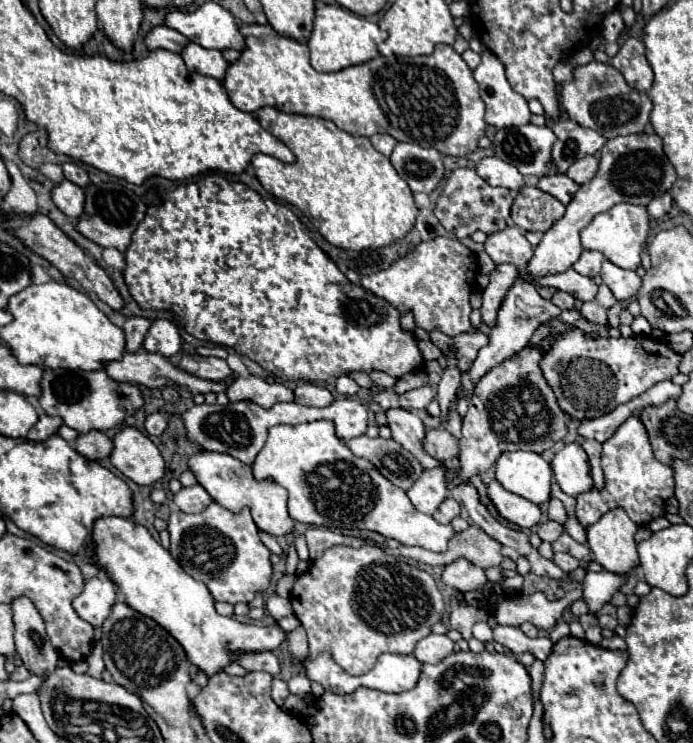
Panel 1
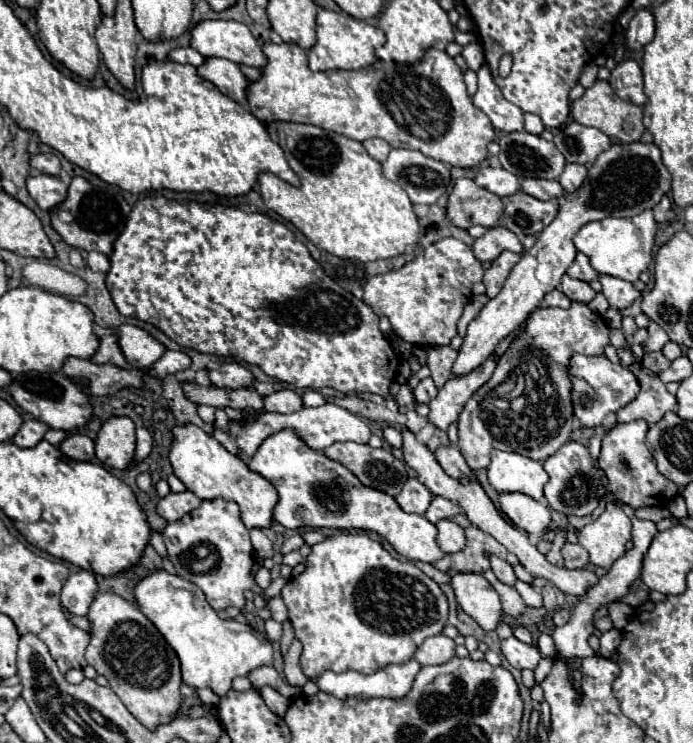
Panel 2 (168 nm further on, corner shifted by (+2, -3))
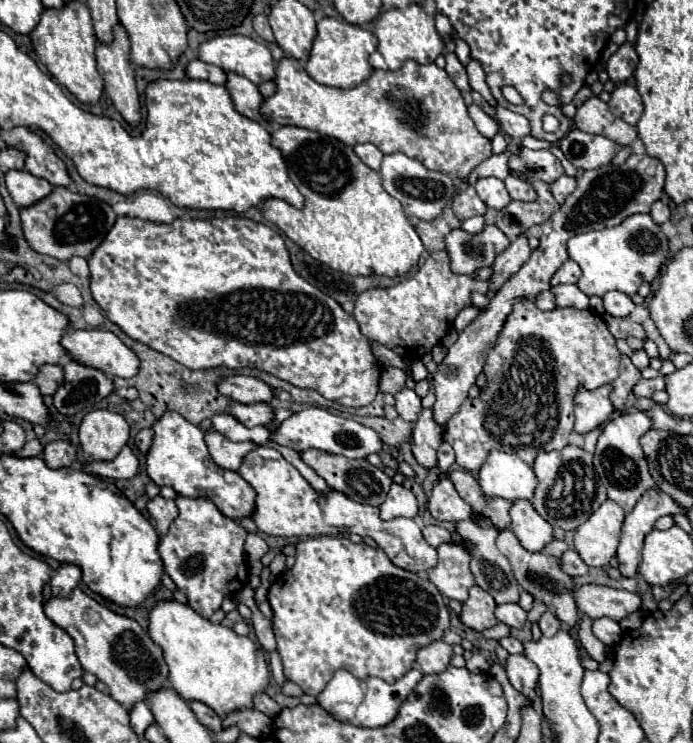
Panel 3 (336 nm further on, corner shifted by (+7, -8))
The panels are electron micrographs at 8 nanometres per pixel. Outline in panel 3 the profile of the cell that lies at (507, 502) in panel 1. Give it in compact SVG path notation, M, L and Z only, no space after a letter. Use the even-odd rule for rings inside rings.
M518 500L514 502L512 510L512 524L510 530L516 534L518 542L530 550L530 552L540 552L546 544L554 540L554 528L532 508L528 500Z

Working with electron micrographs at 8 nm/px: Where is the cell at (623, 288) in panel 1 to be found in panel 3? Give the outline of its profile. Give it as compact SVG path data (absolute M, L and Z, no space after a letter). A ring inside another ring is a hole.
M608 292L602 300L604 300L606 312L616 316L616 318L624 318L624 316L628 316L636 308L636 304L622 292Z

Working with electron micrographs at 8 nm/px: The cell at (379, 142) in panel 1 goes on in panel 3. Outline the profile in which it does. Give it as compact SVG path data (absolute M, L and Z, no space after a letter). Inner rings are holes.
M356 144L354 146L354 152L356 152L356 156L366 164L366 166L370 166L372 170L380 170L380 162L382 162L382 152L374 146L374 144Z

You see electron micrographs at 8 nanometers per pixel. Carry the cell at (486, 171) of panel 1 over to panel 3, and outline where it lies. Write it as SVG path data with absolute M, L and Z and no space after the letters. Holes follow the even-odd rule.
M480 178L476 180L474 184L480 200L488 206L488 208L496 208L496 210L502 210L504 206L510 204L510 196L508 196L508 190L504 188L504 182L498 180L498 178Z

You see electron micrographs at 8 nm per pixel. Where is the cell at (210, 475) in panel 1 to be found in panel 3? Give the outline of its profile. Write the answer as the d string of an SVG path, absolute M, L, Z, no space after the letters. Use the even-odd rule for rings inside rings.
M166 410L152 424L152 432L154 432L152 446L146 454L146 474L154 484L170 486L180 496L190 496L190 498L210 496L216 508L232 520L240 520L252 514L256 492L252 492L252 486L238 472L224 470L218 464L214 464L208 446L204 442L204 432L198 426L190 424L178 412Z

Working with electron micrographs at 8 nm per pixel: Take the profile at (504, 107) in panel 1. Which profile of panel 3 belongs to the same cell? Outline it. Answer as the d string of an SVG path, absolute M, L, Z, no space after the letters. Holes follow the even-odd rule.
M496 106L496 118L500 120L500 130L504 134L508 134L510 138L514 138L514 140L520 140L520 138L524 138L524 136L530 134L528 120L524 116L512 112L512 110Z

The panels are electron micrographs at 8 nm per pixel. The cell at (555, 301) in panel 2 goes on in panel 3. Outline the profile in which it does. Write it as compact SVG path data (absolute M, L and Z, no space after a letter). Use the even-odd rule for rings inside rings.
M550 290L540 292L540 294L536 296L536 306L538 306L540 310L552 310L552 308L556 308L556 304L554 304L554 294L552 294Z

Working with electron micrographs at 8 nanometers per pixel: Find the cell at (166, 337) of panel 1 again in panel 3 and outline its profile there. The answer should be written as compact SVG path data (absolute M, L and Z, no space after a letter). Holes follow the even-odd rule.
M94 328L94 330L68 330L62 340L62 348L68 356L88 368L96 368L106 376L132 378L140 360L136 354L120 342L112 332Z

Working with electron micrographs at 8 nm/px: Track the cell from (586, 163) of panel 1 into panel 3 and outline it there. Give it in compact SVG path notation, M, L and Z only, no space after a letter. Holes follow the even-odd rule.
M566 174L560 176L554 184L550 184L550 192L558 204L564 204L564 200L574 192L574 188L576 188L576 180Z

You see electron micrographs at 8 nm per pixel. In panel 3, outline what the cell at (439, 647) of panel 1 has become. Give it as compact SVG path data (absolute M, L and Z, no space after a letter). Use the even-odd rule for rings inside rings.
M436 640L418 650L416 662L424 674L438 674L448 668L450 658L452 658L452 646L442 640Z

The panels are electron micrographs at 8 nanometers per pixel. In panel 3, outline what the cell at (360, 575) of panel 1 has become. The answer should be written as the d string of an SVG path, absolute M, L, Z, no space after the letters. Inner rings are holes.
M316 536L316 538L308 538L308 540L298 542L296 544L296 564L276 576L276 582L268 590L268 602L270 602L272 612L274 612L272 626L274 626L274 636L276 636L276 644L278 644L276 650L282 658L282 664L284 664L284 676L286 676L286 680L298 684L306 694L312 694L312 696L318 696L326 688L326 684L334 676L334 672L340 668L344 668L344 670L348 670L360 678L378 676L386 682L396 682L400 676L404 676L408 670L414 668L416 652L422 646L428 646L432 640L440 640L444 636L444 632L450 628L448 606L444 604L444 598L440 596L438 588L426 576L406 572L406 570L394 566L380 548L370 548L364 542L354 544L348 538L336 538L336 536Z

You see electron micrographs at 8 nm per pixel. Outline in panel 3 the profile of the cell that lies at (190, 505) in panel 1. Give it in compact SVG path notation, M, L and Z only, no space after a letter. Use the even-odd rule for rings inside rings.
M156 496L148 502L148 514L152 518L152 524L160 536L164 536L172 524L172 520L178 516L178 508L174 500L164 500L162 496Z

